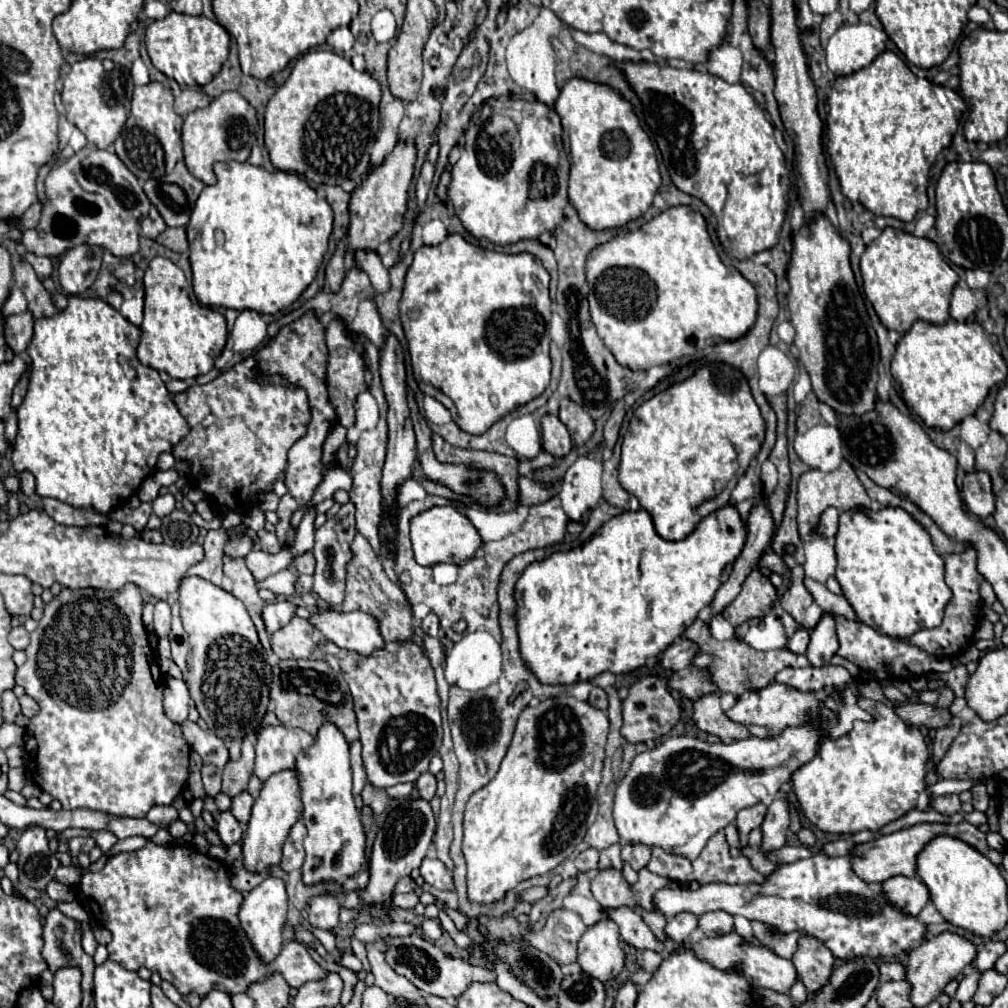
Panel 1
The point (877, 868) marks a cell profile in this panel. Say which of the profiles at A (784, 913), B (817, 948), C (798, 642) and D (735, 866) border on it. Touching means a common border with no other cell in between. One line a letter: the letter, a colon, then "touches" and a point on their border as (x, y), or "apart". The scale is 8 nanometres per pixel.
A: touches (858, 875)
B: apart
C: apart
D: apart

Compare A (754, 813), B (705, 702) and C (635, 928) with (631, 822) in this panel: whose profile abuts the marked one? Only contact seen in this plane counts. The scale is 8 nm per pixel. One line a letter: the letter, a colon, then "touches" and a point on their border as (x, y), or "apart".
A: touches (745, 807)
B: touches (736, 739)
C: apart

